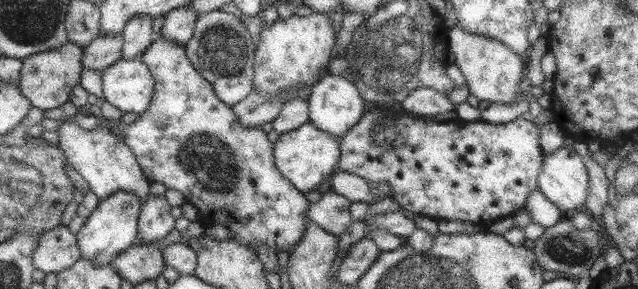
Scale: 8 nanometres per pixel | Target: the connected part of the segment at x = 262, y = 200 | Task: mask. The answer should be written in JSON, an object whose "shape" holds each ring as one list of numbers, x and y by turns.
{"shape":[[161,36,155,37,139,58,149,68,149,74,156,83,152,99,138,120,129,126,116,123,115,128,135,155,140,168,145,169,153,181,162,182,167,189,177,190,189,204,198,209,198,220,205,221,208,228,224,226,233,235,231,239,242,242,251,250,265,245,273,252,277,247,288,253,304,233,309,202,280,173,274,162,273,144,265,138,265,132,257,128,247,129,237,123,231,108,217,99,212,84,192,66,184,45]]}

